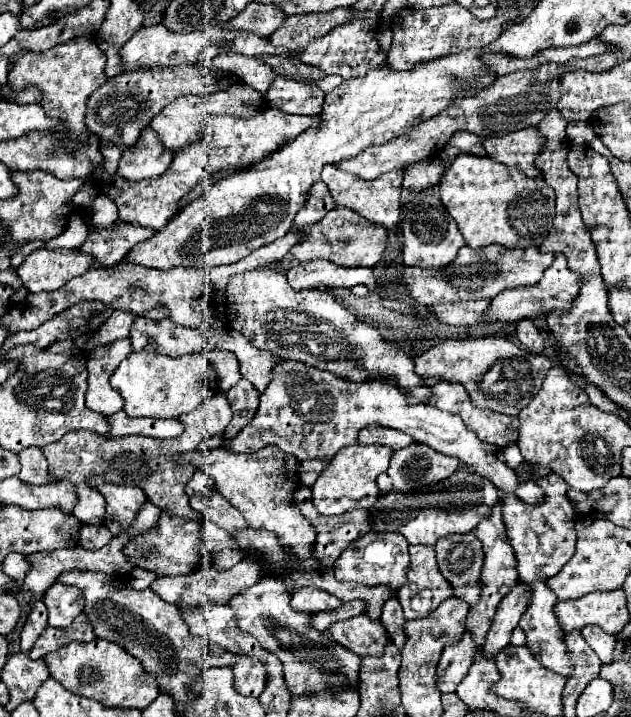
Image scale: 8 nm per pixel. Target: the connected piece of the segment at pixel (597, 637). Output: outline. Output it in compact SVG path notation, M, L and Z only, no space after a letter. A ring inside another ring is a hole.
M587 625L583 629L583 637L589 643L589 647L597 653L597 657L603 663L609 663L613 657L613 649L615 649L615 637L611 637L609 633L605 633L603 629L595 627L595 625Z

